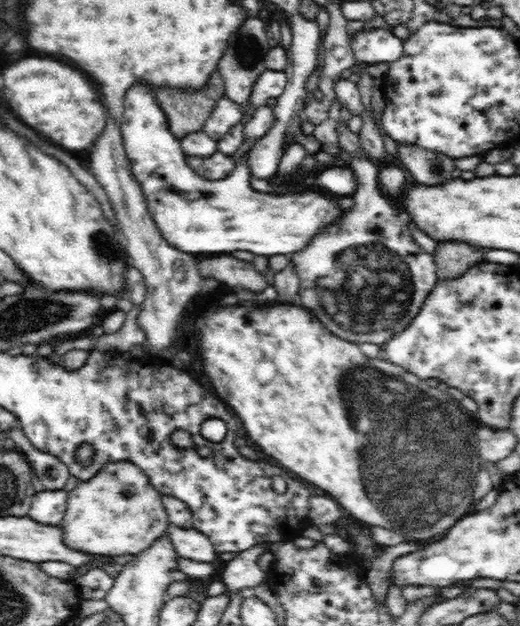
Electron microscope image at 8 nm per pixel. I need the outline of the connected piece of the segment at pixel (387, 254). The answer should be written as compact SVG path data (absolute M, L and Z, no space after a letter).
M355 157L348 163L347 167L357 178L357 189L352 196L357 204L347 209L345 220L339 217L333 225L319 229L305 249L290 254L291 264L295 266L300 283L296 303L309 311L313 309L313 313L325 323L325 327L340 338L353 343L369 342L380 346L393 335L405 331L406 325L419 313L420 305L438 280L436 263L431 254L413 241L407 222L399 219L390 205L377 205L382 203L379 197L384 198L379 191L379 164L363 157Z

